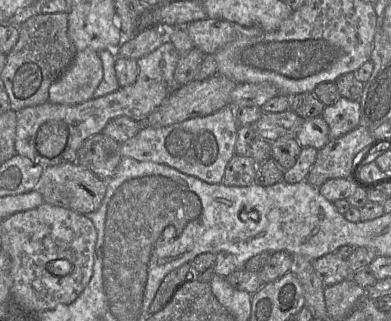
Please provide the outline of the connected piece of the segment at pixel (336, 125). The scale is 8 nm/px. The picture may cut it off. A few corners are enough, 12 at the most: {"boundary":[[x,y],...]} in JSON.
{"boundary":[[344,97],[325,106],[321,117],[329,141],[360,125],[360,102]]}

